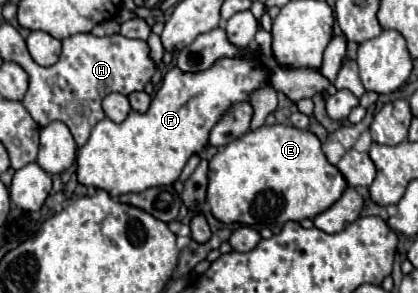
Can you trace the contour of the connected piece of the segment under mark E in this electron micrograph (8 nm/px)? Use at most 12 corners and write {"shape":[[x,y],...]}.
{"shape":[[262,125],[208,165],[206,203],[248,227],[314,219],[342,173],[314,133]]}

